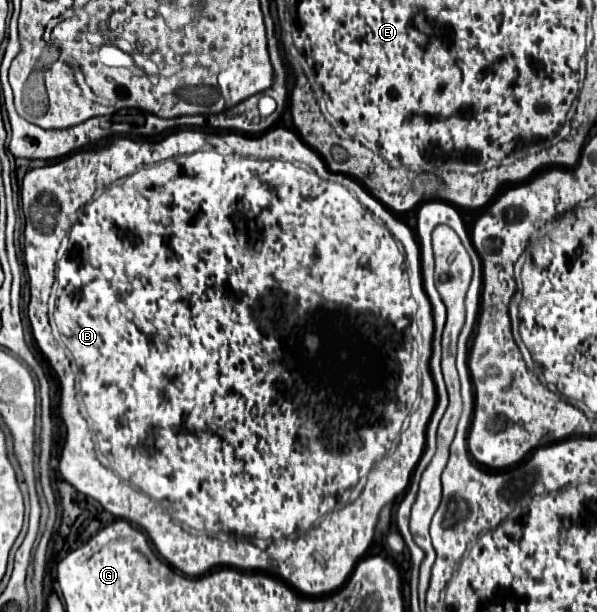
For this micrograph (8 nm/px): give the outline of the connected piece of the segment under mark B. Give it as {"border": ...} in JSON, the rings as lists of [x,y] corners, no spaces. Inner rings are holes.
{"border":[[[279,127],[279,128],[274,128],[274,129],[270,129],[270,130],[268,130],[268,131],[267,131],[267,132],[265,132],[265,133],[267,133],[267,134],[264,134],[264,136],[260,136],[260,137],[250,137],[250,136],[241,136],[241,133],[237,133],[237,132],[232,132],[232,131],[230,131],[230,132],[227,132],[227,133],[225,133],[225,134],[224,134],[224,136],[216,136],[216,134],[205,134],[205,133],[204,133],[204,132],[201,132],[201,131],[196,131],[196,130],[180,130],[180,132],[174,132],[174,134],[170,134],[170,136],[166,136],[166,138],[164,138],[164,140],[160,140],[160,142],[144,142],[144,140],[132,140],[132,138],[120,138],[120,140],[112,140],[112,142],[110,142],[110,144],[106,144],[106,146],[104,146],[104,148],[98,148],[98,150],[90,150],[90,152],[88,152],[88,150],[82,150],[82,152],[76,152],[76,154],[72,154],[72,156],[68,156],[68,158],[64,158],[64,160],[60,160],[60,162],[56,162],[56,164],[50,164],[50,166],[44,166],[44,168],[34,168],[34,170],[30,170],[30,172],[26,172],[26,176],[24,176],[24,184],[22,184],[22,210],[24,210],[24,216],[26,216],[26,230],[24,230],[24,264],[26,264],[26,272],[28,272],[28,278],[30,278],[30,306],[28,306],[28,318],[30,318],[30,324],[32,324],[32,334],[34,334],[34,340],[36,340],[36,344],[38,344],[38,348],[40,348],[40,352],[42,352],[42,354],[44,354],[44,356],[46,356],[46,358],[48,358],[48,362],[50,362],[50,366],[52,366],[52,368],[54,368],[54,372],[56,372],[56,376],[58,376],[58,382],[60,382],[60,384],[59,384],[59,387],[60,387],[60,418],[62,418],[62,422],[64,422],[64,426],[66,426],[66,438],[64,438],[64,446],[62,446],[62,454],[60,454],[60,476],[62,476],[62,480],[64,480],[64,482],[68,482],[68,484],[70,484],[70,486],[74,486],[74,488],[76,488],[76,490],[78,490],[78,492],[82,492],[82,494],[86,494],[86,496],[90,496],[90,498],[94,498],[94,500],[98,500],[98,502],[100,502],[100,504],[102,504],[102,508],[104,508],[104,510],[108,510],[108,512],[110,512],[110,514],[112,514],[112,516],[116,516],[116,518],[122,518],[122,520],[126,520],[126,522],[132,522],[132,524],[136,524],[136,526],[140,526],[140,528],[142,528],[142,530],[144,530],[144,532],[146,532],[146,534],[148,534],[148,536],[150,536],[150,540],[152,540],[152,544],[154,544],[154,546],[156,546],[156,551],[157,551],[157,552],[158,552],[158,554],[159,554],[159,556],[160,556],[160,557],[161,557],[161,558],[162,558],[162,559],[163,559],[163,560],[164,560],[164,561],[166,561],[166,562],[167,562],[167,563],[168,563],[168,564],[169,564],[169,565],[170,565],[170,566],[174,566],[174,568],[178,568],[178,570],[180,570],[180,572],[184,572],[184,574],[188,574],[188,576],[202,576],[202,574],[206,574],[206,572],[210,572],[210,570],[212,570],[212,568],[216,568],[216,566],[230,566],[230,568],[238,568],[238,570],[250,570],[250,572],[264,572],[264,574],[268,574],[268,576],[272,576],[272,578],[282,578],[282,582],[286,582],[286,584],[288,584],[288,586],[292,586],[292,588],[294,588],[294,590],[296,590],[296,592],[300,592],[300,594],[304,594],[304,596],[322,596],[322,594],[332,594],[332,592],[336,592],[336,590],[338,590],[338,588],[342,588],[342,586],[344,586],[344,582],[346,582],[346,580],[348,580],[348,576],[350,576],[350,574],[352,574],[352,570],[354,570],[354,566],[356,566],[356,562],[358,562],[358,560],[360,560],[360,558],[362,558],[362,554],[366,554],[366,553],[367,553],[367,552],[368,552],[368,551],[369,551],[369,549],[370,549],[370,547],[371,547],[371,545],[372,545],[372,544],[373,544],[373,542],[374,542],[374,528],[376,528],[376,522],[378,522],[378,514],[380,514],[380,510],[382,510],[382,508],[384,508],[384,506],[386,506],[386,504],[388,504],[388,502],[392,502],[392,500],[394,500],[394,498],[396,498],[396,496],[398,496],[398,494],[402,494],[402,492],[404,492],[404,490],[406,490],[406,486],[408,486],[408,482],[410,482],[410,474],[412,474],[412,470],[414,470],[414,472],[413,472],[413,474],[412,474],[412,477],[411,477],[411,480],[412,480],[412,478],[414,478],[414,474],[418,474],[418,489],[419,489],[419,483],[420,483],[420,480],[421,480],[421,476],[422,476],[422,473],[423,473],[423,471],[424,471],[424,470],[425,470],[425,469],[426,469],[426,467],[427,467],[427,466],[428,466],[428,464],[429,464],[429,463],[430,463],[430,461],[431,461],[431,460],[432,460],[432,458],[433,458],[433,456],[434,456],[434,454],[435,454],[435,452],[436,452],[436,448],[437,448],[437,443],[436,443],[436,441],[437,441],[437,429],[438,429],[438,425],[439,425],[439,422],[440,422],[440,420],[441,420],[441,418],[442,418],[442,416],[443,416],[443,414],[444,414],[444,412],[445,412],[445,411],[446,411],[446,408],[447,408],[447,406],[448,406],[448,403],[449,403],[449,400],[448,400],[448,393],[447,393],[447,390],[446,390],[446,385],[445,385],[445,382],[444,382],[444,378],[443,378],[443,374],[442,374],[442,370],[441,370],[441,355],[442,355],[442,346],[441,346],[441,337],[442,337],[442,334],[440,334],[440,338],[438,338],[438,340],[436,340],[436,338],[434,338],[434,334],[432,334],[432,354],[430,354],[430,358],[431,358],[431,359],[430,359],[430,370],[431,370],[431,372],[432,372],[432,377],[433,377],[433,379],[434,379],[434,382],[435,382],[435,384],[436,384],[436,389],[437,389],[437,394],[436,394],[436,392],[420,392],[420,388],[422,388],[422,378],[420,378],[420,372],[418,372],[418,342],[416,342],[416,334],[418,334],[418,326],[416,326],[416,322],[414,322],[414,314],[416,314],[416,302],[414,302],[414,294],[416,294],[416,296],[418,296],[418,298],[428,298],[428,302],[430,302],[430,300],[429,300],[429,297],[428,297],[428,295],[427,295],[427,293],[426,293],[426,292],[425,292],[425,290],[424,290],[424,286],[423,286],[423,280],[422,280],[422,273],[421,273],[421,266],[420,266],[420,268],[416,268],[416,266],[414,266],[414,268],[408,268],[408,266],[406,266],[406,258],[420,258],[420,250],[418,250],[418,252],[414,252],[414,254],[412,254],[412,256],[410,256],[410,254],[402,254],[402,250],[400,250],[400,242],[402,242],[402,244],[404,244],[404,246],[406,246],[406,244],[408,244],[408,246],[410,246],[410,242],[412,242],[412,246],[416,246],[416,248],[419,248],[419,244],[418,244],[418,242],[417,242],[417,240],[416,240],[416,237],[415,237],[415,234],[414,234],[414,233],[413,233],[413,232],[412,232],[412,230],[411,230],[411,229],[410,229],[410,228],[409,228],[409,227],[408,227],[408,226],[407,226],[407,225],[406,225],[406,224],[404,224],[404,223],[403,223],[403,222],[401,222],[401,221],[400,221],[400,220],[399,220],[399,219],[397,219],[397,217],[396,217],[396,216],[395,216],[395,215],[394,215],[394,213],[393,213],[393,212],[392,212],[392,211],[390,211],[390,210],[389,210],[389,209],[388,209],[388,208],[387,208],[387,207],[386,207],[386,206],[384,206],[384,205],[383,205],[383,204],[382,204],[382,203],[381,203],[381,202],[380,202],[380,201],[378,201],[378,200],[377,200],[377,199],[376,199],[376,198],[374,198],[374,196],[372,196],[372,194],[370,194],[370,192],[368,192],[368,190],[366,190],[366,188],[364,188],[364,186],[362,186],[362,184],[360,184],[360,182],[354,182],[354,180],[352,180],[352,178],[348,178],[348,176],[344,176],[344,174],[334,174],[334,176],[332,176],[332,178],[330,178],[330,174],[328,174],[328,172],[324,172],[324,170],[328,170],[328,168],[326,168],[326,164],[325,164],[325,162],[322,162],[322,157],[321,157],[321,158],[320,158],[320,156],[318,156],[318,154],[316,154],[316,152],[314,152],[314,150],[312,150],[312,148],[310,148],[310,146],[306,146],[306,144],[304,144],[304,142],[302,142],[302,140],[300,140],[300,136],[298,136],[298,134],[297,134],[297,133],[295,133],[295,132],[293,132],[293,131],[291,131],[291,130],[288,130],[288,129],[285,129],[285,128],[280,128],[280,127]],[[216,142],[220,142],[220,144],[222,144],[222,142],[224,142],[224,146],[226,146],[226,148],[216,148]],[[252,538],[262,538],[262,540],[270,540],[270,544],[268,544],[268,546],[266,546],[266,550],[260,550],[260,548],[258,548],[258,546],[256,546],[256,544],[252,544],[252,542],[250,542],[250,540],[252,540]]]}

